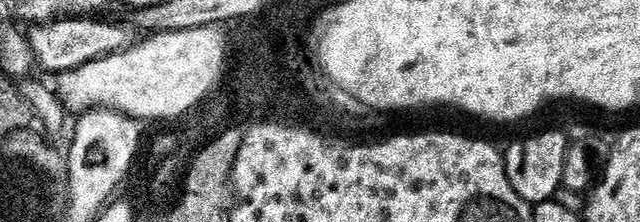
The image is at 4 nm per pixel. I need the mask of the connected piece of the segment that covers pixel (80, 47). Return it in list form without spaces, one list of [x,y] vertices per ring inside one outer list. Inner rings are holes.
[[[62,17],[50,22],[30,24],[25,34],[34,51],[38,66],[47,71],[64,73],[79,69],[85,63],[99,57],[106,57],[108,53],[119,53],[134,44],[135,35],[129,26],[99,21],[99,19],[97,17]]]

